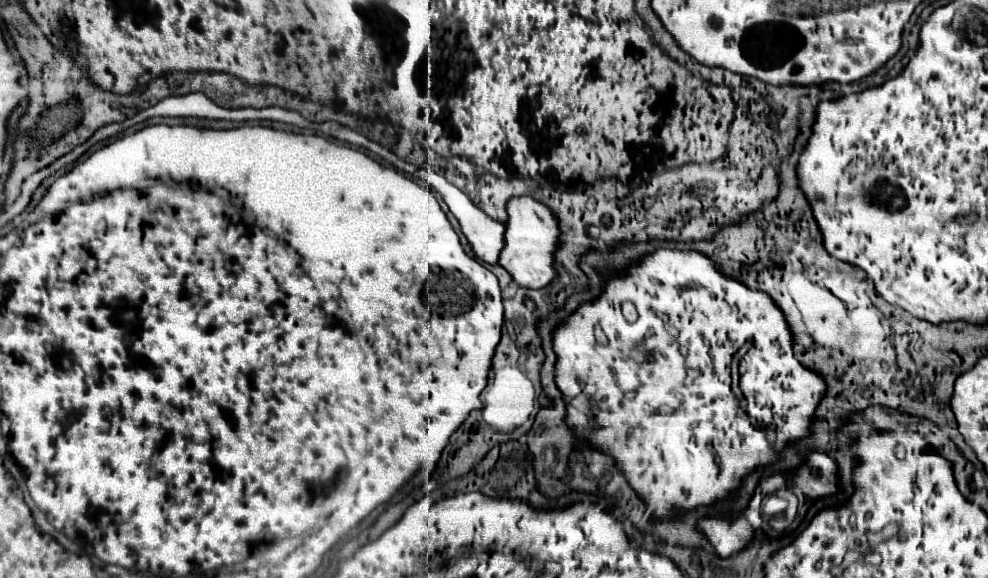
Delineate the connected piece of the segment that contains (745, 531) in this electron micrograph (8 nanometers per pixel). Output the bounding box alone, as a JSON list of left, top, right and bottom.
[700,504,764,558]

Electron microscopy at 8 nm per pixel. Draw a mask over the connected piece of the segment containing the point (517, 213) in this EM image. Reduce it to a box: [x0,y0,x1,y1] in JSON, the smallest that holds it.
[498,196,558,288]

